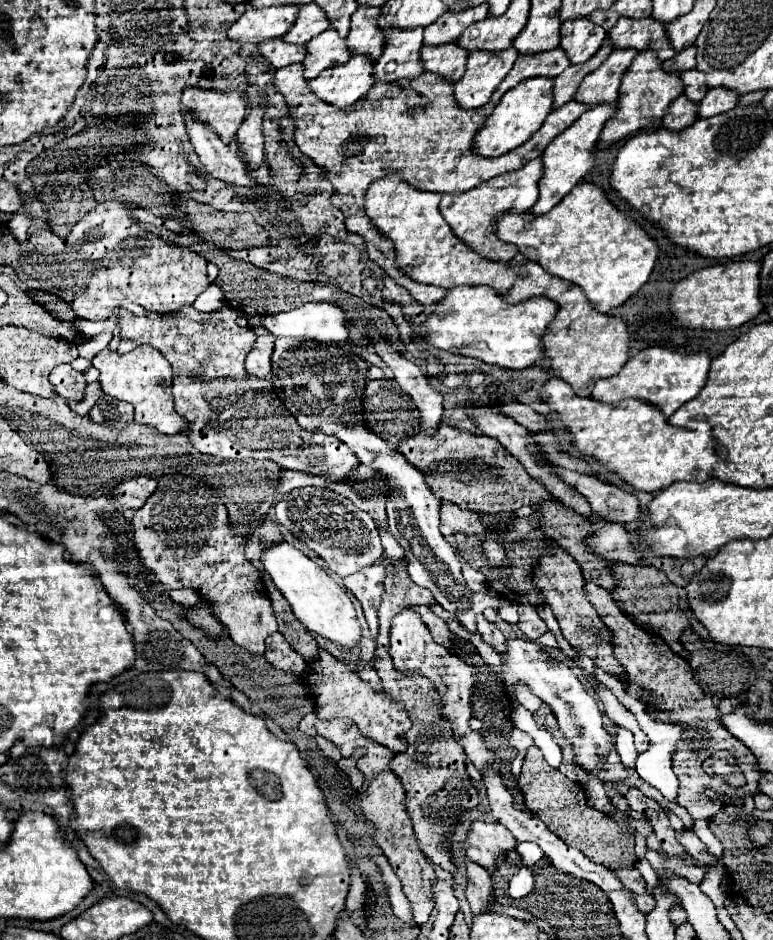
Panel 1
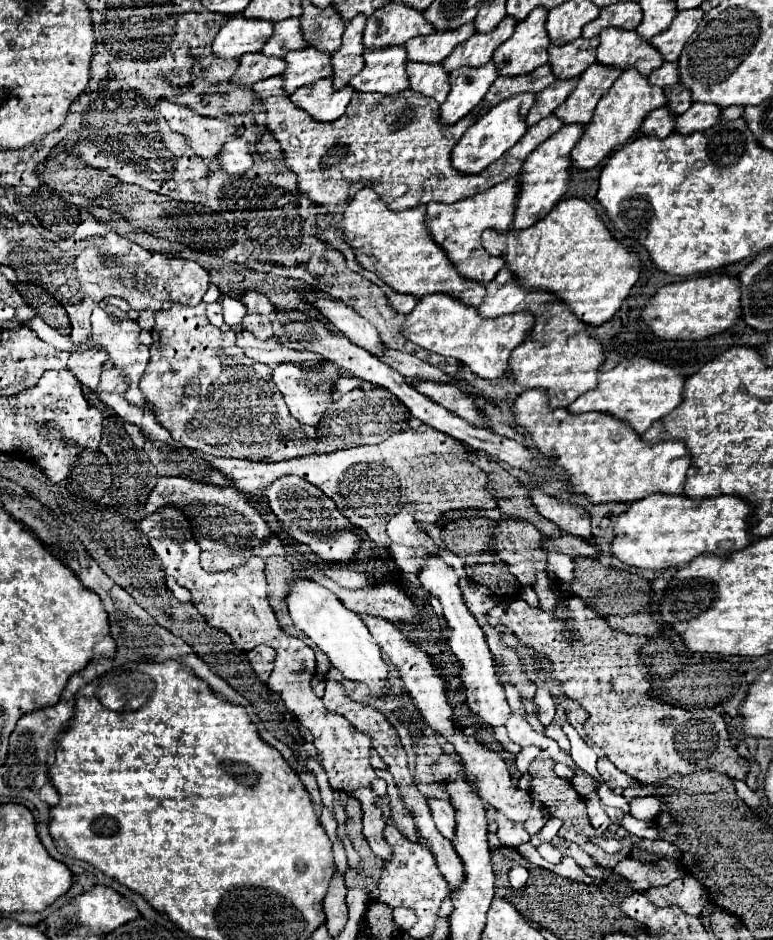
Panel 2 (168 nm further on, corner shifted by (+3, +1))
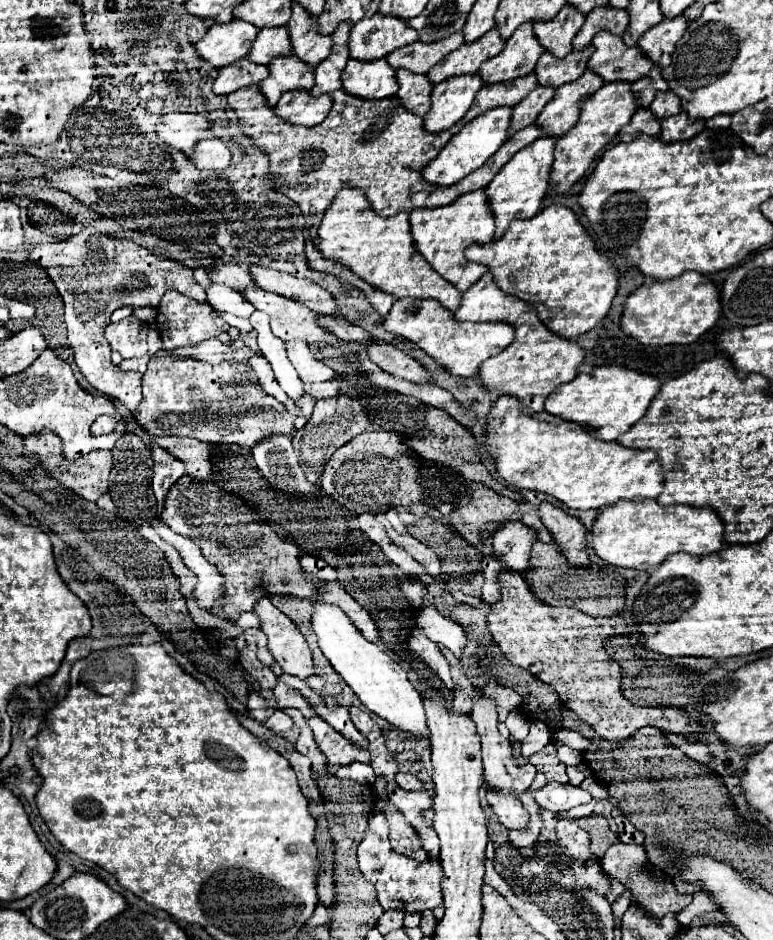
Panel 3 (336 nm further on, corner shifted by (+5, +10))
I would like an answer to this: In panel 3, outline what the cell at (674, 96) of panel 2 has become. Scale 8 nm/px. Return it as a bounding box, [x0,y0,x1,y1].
[650,90,682,120]

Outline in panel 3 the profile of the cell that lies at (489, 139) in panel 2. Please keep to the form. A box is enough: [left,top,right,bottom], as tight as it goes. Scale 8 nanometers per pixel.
[424,106,512,186]

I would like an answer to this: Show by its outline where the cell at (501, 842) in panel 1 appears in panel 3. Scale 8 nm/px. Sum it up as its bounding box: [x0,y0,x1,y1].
[398,774,424,790]

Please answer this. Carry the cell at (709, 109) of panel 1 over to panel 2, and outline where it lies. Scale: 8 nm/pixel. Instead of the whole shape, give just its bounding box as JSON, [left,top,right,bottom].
[676,103,720,135]

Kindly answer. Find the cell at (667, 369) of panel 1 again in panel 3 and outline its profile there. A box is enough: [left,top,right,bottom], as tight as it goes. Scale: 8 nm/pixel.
[544,364,662,440]

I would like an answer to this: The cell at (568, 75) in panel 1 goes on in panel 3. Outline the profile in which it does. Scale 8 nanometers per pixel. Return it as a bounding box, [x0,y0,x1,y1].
[512,86,556,134]

